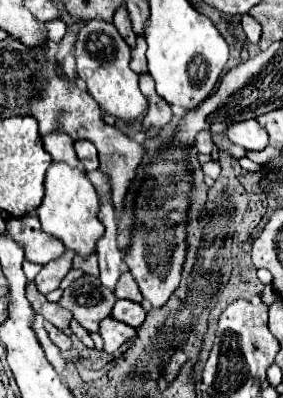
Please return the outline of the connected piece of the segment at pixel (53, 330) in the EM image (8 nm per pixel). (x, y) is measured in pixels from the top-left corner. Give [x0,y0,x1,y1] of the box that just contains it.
[45,323,73,351]

